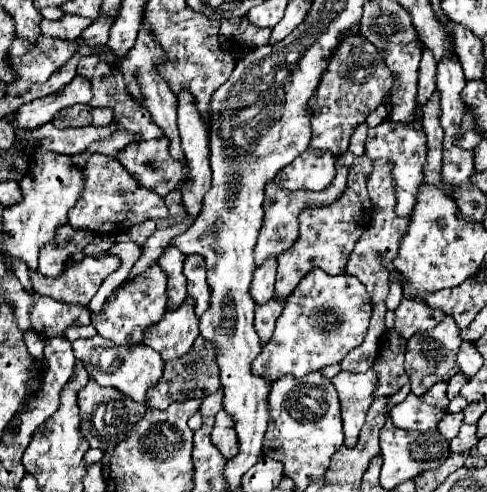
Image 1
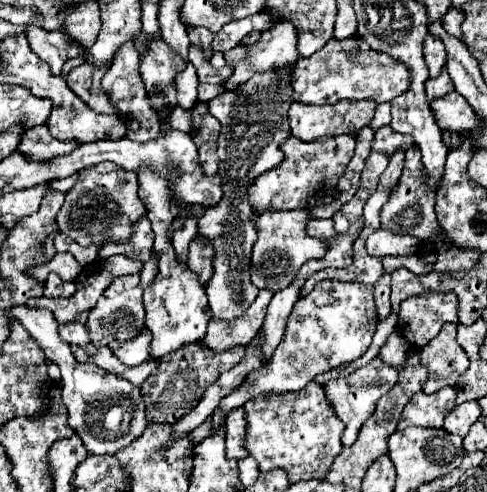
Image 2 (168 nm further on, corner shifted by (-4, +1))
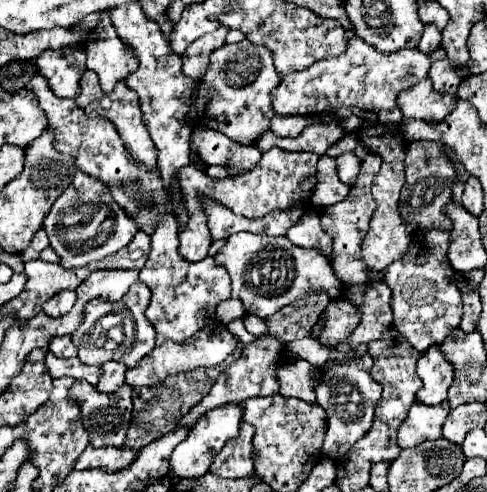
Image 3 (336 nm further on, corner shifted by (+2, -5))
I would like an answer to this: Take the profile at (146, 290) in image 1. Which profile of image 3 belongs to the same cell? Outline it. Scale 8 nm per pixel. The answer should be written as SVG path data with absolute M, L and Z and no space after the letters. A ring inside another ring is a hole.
M107 362L103 366L103 374L101 374L101 380L97 382L97 390L99 392L105 392L105 394L111 394L115 392L119 386L123 386L125 382L125 366L123 364L117 364L117 362Z

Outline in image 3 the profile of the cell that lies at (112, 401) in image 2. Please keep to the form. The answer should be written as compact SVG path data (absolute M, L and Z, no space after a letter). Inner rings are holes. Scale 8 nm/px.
M85 380L77 382L71 388L71 394L77 398L77 402L81 406L81 420L83 420L85 430L91 436L91 444L95 444L95 446L117 446L117 448L123 446L125 434L127 434L127 428L131 422L131 410L133 410L131 392L133 390L127 384L123 384L113 394L101 394L101 392L97 392L95 386L89 386Z

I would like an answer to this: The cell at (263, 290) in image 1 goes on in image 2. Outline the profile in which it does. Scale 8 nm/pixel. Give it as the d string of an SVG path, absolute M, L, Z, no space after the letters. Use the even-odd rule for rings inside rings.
M261 290L259 296L255 298L255 302L249 306L247 314L243 318L237 318L233 324L211 320L203 342L209 348L221 350L221 352L229 350L233 346L239 346L239 344L247 346L251 342L251 338L263 326L263 318L267 314L267 306L269 306L271 298L273 298L273 290Z

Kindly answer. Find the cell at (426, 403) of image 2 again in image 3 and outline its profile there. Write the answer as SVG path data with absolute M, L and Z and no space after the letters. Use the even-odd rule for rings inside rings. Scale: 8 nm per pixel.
M441 402L437 406L413 404L409 416L397 432L397 444L401 448L415 448L425 440L441 438L441 426L449 414L449 404Z

